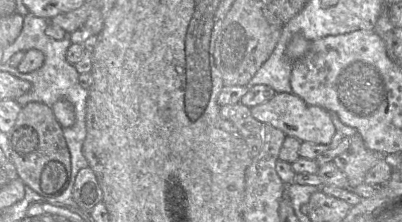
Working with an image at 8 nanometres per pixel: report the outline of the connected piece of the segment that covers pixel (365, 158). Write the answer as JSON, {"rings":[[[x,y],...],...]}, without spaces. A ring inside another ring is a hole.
{"rings":[[[359,135],[350,137],[350,144],[346,151],[337,156],[333,163],[347,177],[350,189],[364,183],[367,172],[385,157],[366,147]]]}

